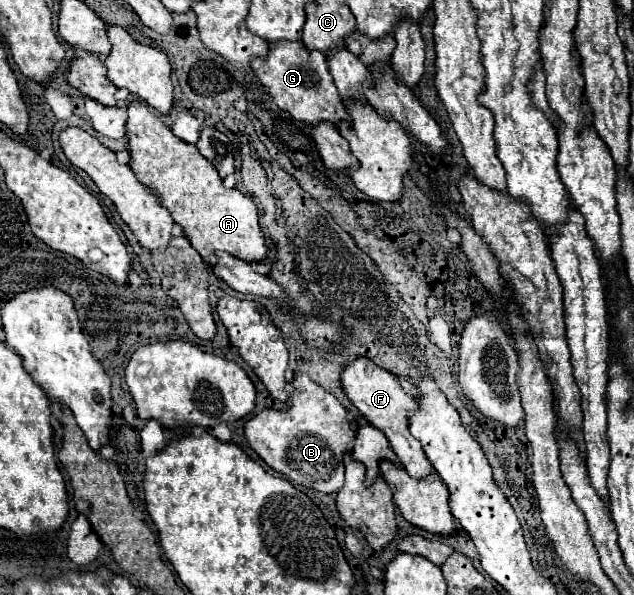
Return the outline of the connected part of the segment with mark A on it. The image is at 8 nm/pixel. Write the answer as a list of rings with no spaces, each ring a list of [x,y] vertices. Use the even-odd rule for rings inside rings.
[[[141,101],[129,105],[127,135],[133,173],[145,187],[159,195],[161,205],[167,207],[173,221],[185,229],[187,239],[209,267],[217,265],[217,251],[227,251],[245,263],[261,263],[269,257],[257,207],[251,197],[237,189],[223,187],[215,167],[207,163],[195,145],[175,137],[151,107]]]

